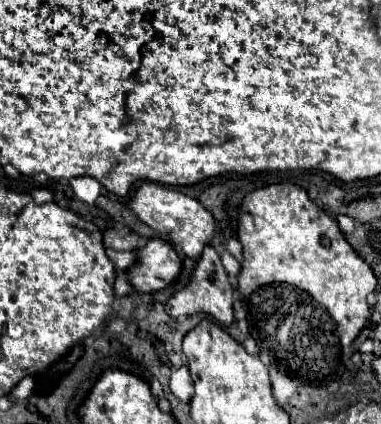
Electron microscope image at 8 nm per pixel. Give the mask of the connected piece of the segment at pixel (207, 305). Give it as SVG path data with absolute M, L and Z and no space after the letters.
M206 246L196 268L192 274L192 280L188 282L188 286L184 286L184 290L176 292L168 304L166 304L166 312L172 318L178 316L194 316L194 314L210 314L212 318L216 318L220 324L232 324L234 322L234 288L228 282L228 274L220 262L220 256L216 254L216 250L212 246Z

